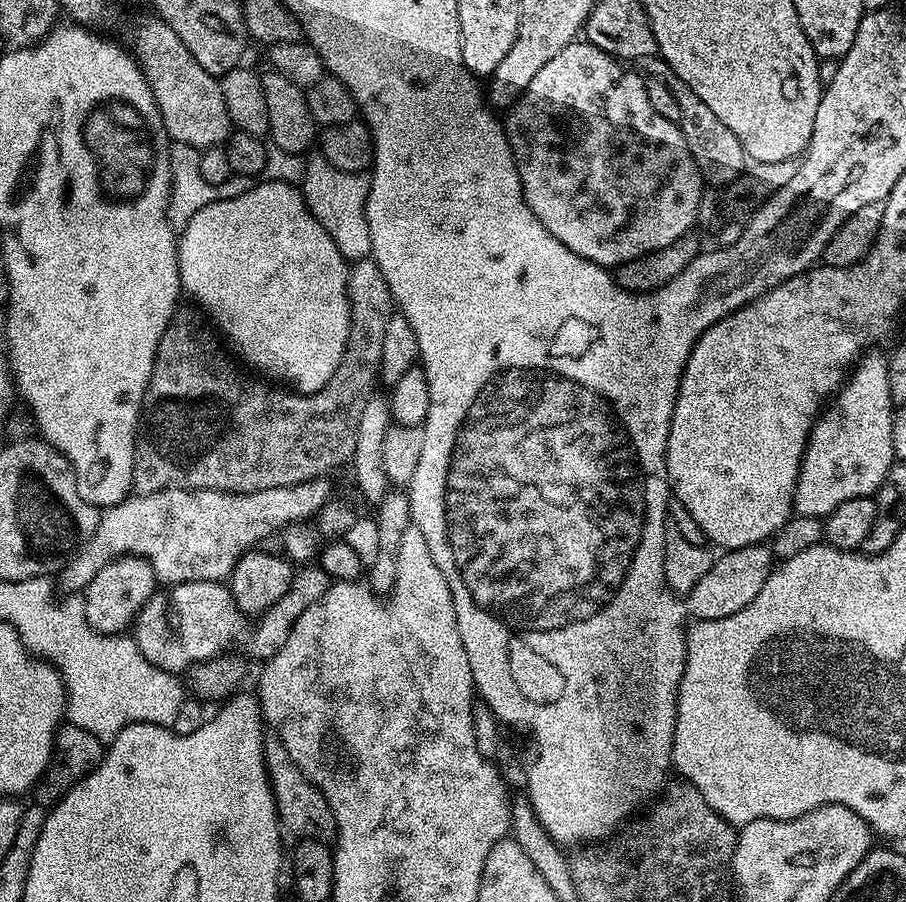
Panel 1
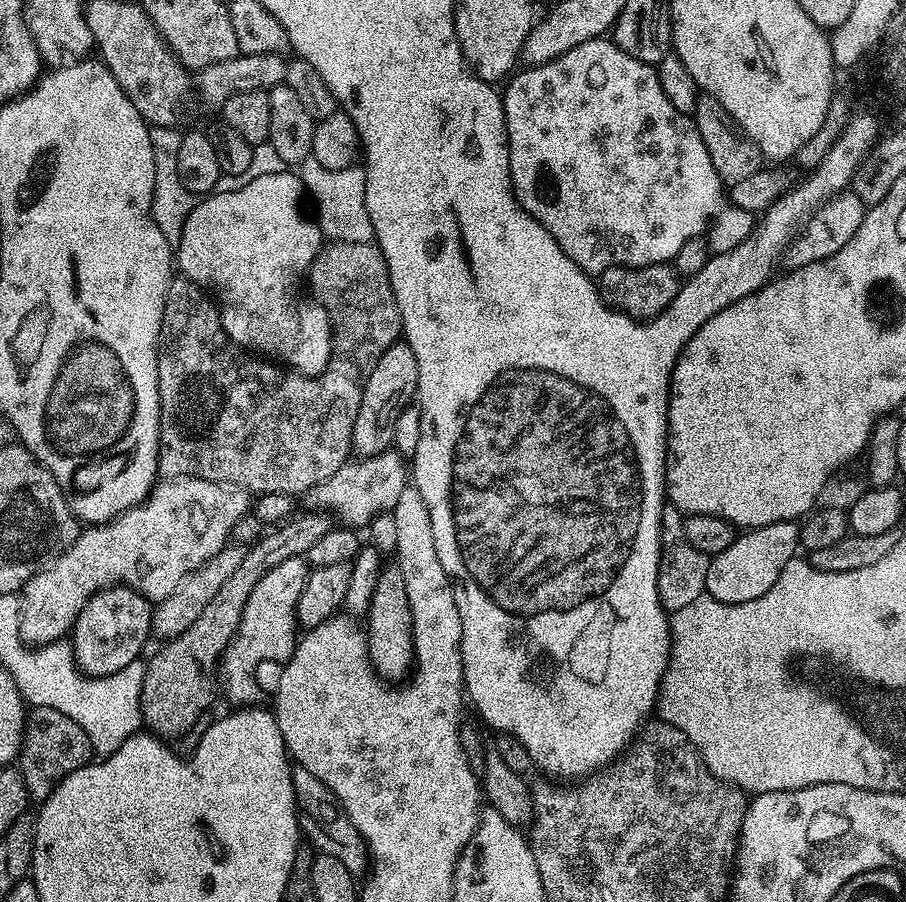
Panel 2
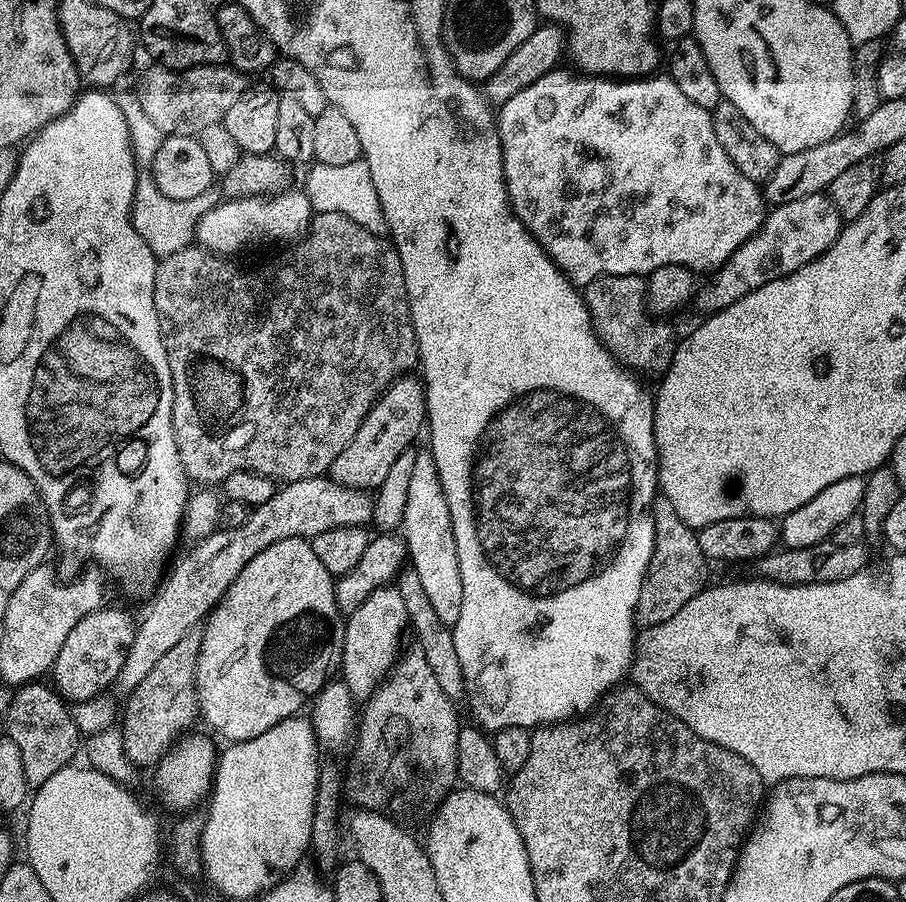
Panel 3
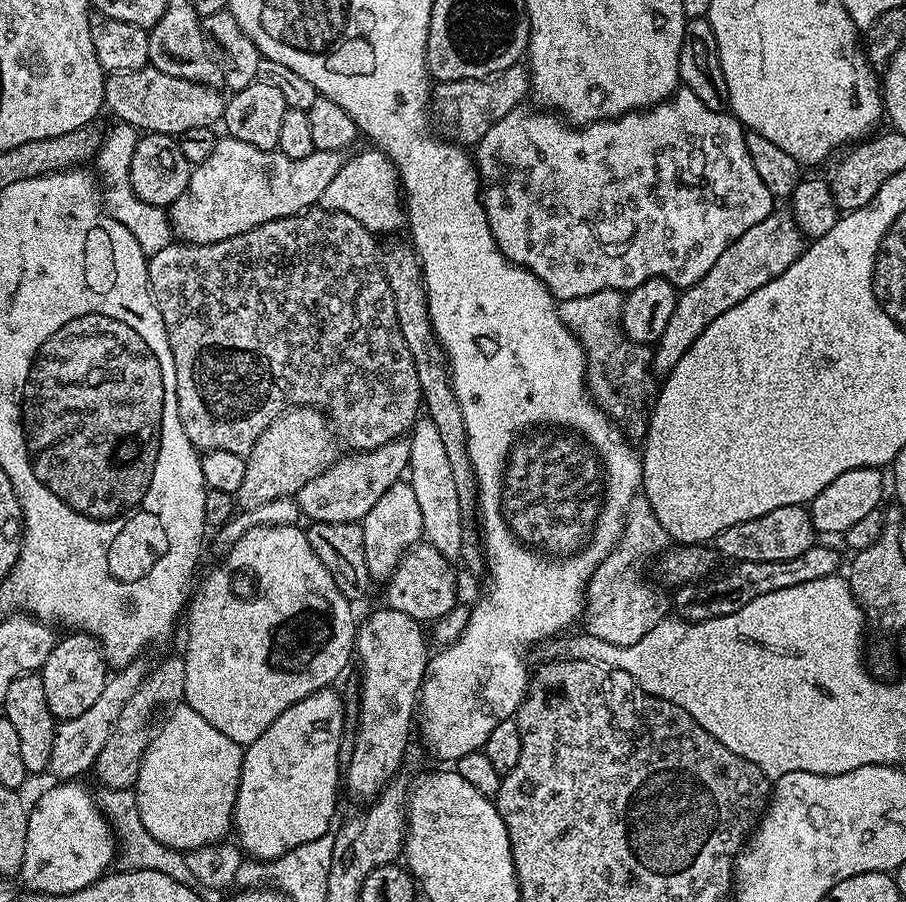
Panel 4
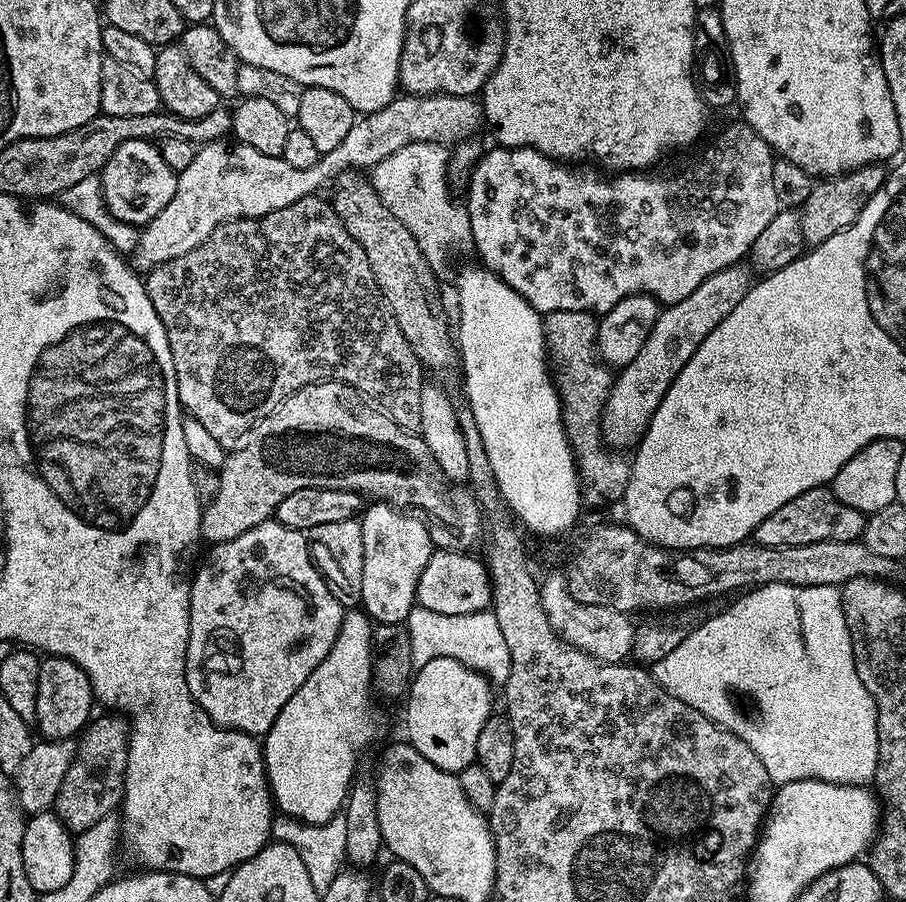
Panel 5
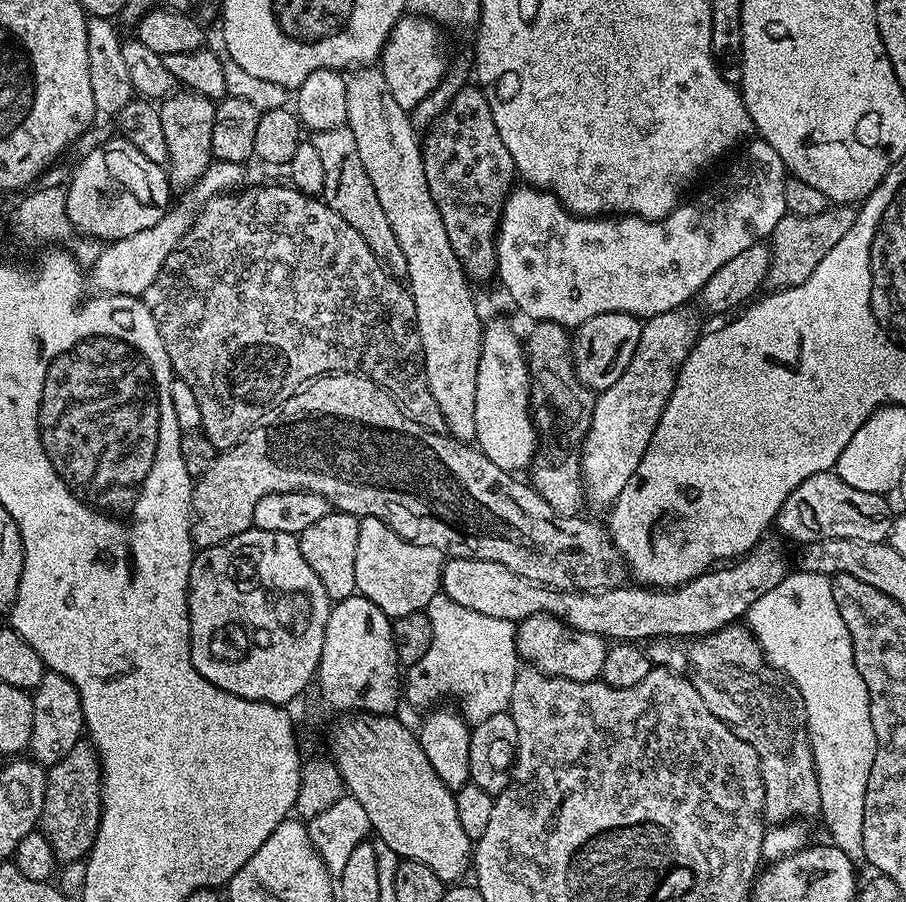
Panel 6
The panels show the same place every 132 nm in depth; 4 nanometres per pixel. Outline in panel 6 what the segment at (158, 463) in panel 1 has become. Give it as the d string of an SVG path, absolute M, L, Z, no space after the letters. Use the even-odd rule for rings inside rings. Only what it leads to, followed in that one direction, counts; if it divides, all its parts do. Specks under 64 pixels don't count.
M268 184L265 188L248 186L243 190L233 190L223 196L210 198L196 213L196 221L191 230L184 235L170 258L166 258L162 270L158 270L158 278L150 282L142 299L162 334L173 373L182 382L186 382L186 386L194 390L194 398L198 398L198 410L202 410L202 433L217 450L233 448L251 428L255 428L269 414L275 413L281 404L296 395L305 385L317 380L319 376L334 372L358 372L367 376L376 383L376 387L383 388L394 397L404 413L418 422L418 426L431 432L445 431L442 410L438 410L438 402L434 402L434 394L430 394L428 382L424 378L420 335L416 332L416 311L411 292L378 258L374 258L370 246L362 242L362 234L358 234L358 230L354 230L354 226L350 226L346 218L338 218L338 214L330 210L323 199L302 194L291 186L283 188L280 184Z

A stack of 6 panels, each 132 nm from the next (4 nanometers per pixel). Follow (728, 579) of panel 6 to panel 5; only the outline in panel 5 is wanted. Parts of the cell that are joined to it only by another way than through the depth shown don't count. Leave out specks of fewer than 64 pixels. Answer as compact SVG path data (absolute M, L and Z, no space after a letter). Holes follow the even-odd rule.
M433 551L430 562L426 562L426 570L422 570L422 578L418 578L416 604L426 610L434 610L434 614L474 614L485 611L492 603L492 580L488 576L483 559L472 557L468 552Z

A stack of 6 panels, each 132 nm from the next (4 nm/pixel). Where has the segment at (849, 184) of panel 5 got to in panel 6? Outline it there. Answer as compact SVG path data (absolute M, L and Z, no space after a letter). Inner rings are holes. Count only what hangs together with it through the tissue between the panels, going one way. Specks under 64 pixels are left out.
M829 206L824 212L813 216L785 214L778 226L774 226L770 237L772 261L768 267L767 283L779 290L806 282L806 278L814 274L818 262L822 262L822 258L826 258L826 254L834 250L838 238L842 238L842 234L846 234L846 230L854 226L856 214L857 209L852 206Z

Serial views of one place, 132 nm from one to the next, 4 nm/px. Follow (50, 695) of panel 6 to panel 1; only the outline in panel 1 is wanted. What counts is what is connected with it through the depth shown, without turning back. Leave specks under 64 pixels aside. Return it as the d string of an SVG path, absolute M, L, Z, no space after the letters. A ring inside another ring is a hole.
M119 556L117 560L112 560L106 566L102 566L102 570L98 570L98 574L94 574L88 587L84 589L82 599L86 618L96 632L101 632L107 636L127 633L135 625L136 615L142 610L142 606L146 606L146 602L157 590L158 581L150 562L146 562L141 556Z

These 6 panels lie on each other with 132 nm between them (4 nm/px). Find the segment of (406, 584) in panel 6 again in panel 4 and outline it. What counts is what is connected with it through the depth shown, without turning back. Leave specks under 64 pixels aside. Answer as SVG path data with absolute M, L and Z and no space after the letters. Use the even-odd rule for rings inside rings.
M401 478L378 502L374 502L370 514L366 514L362 521L364 525L364 545L366 546L366 566L369 577L373 581L387 581L396 568L400 557L416 544L421 543L424 535L422 526L422 510L418 507L418 498L414 495L411 483Z

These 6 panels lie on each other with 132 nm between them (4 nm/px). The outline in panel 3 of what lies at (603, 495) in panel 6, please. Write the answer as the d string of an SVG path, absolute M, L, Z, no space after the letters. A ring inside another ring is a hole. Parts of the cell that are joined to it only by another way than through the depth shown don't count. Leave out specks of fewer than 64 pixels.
M823 192L810 194L806 198L798 198L798 202L775 205L765 215L762 226L758 231L749 240L742 242L742 246L738 246L738 250L734 250L734 254L730 254L730 258L726 263L720 265L711 273L710 279L712 281L709 284L701 283L697 287L694 308L704 312L700 314L721 312L726 310L726 306L734 306L734 302L738 302L738 298L746 298L746 294L758 290L758 286L766 286L766 282L774 282L786 274L794 274L794 270L806 266L806 262L814 262L814 258L818 258L824 253L838 238L841 227L842 217L840 211L836 209L832 197Z

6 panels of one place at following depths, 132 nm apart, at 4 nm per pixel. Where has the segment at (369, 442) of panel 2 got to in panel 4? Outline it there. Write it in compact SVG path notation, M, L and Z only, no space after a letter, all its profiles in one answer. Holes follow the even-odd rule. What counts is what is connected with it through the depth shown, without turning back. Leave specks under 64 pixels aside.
M399 438L386 442L377 448L356 450L352 456L341 455L318 478L310 478L302 490L298 490L294 497L296 505L300 507L301 517L313 524L322 522L350 522L363 521L366 514L370 514L374 502L390 490L408 471L410 446L407 439Z

